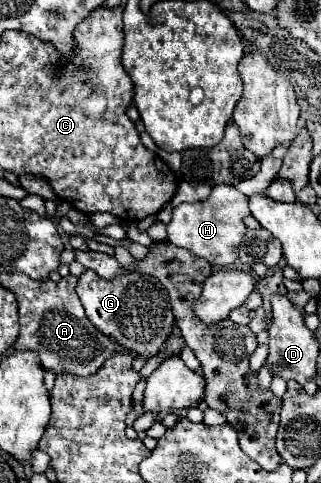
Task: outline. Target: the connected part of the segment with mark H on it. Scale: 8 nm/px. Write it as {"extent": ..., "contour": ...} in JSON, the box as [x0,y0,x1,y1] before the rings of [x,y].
{"extent":[167,185,249,267],"contour":[[[215,185],[211,195],[199,203],[181,203],[173,209],[171,223],[167,225],[167,239],[191,251],[197,257],[207,259],[211,265],[225,267],[237,261],[239,243],[245,235],[243,217],[249,215],[249,197],[233,189],[231,185]]]}

